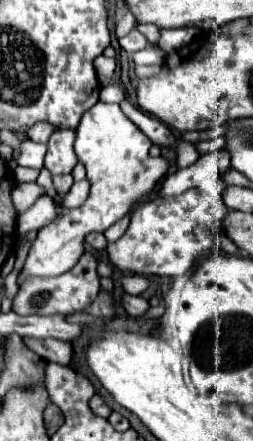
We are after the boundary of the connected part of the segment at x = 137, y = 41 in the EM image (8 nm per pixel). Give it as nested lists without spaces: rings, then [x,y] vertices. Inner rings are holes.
[[[133,29],[133,31],[129,31],[125,37],[119,39],[119,45],[121,45],[121,49],[125,49],[127,53],[135,53],[135,51],[147,47],[147,39],[145,39],[137,29]]]

